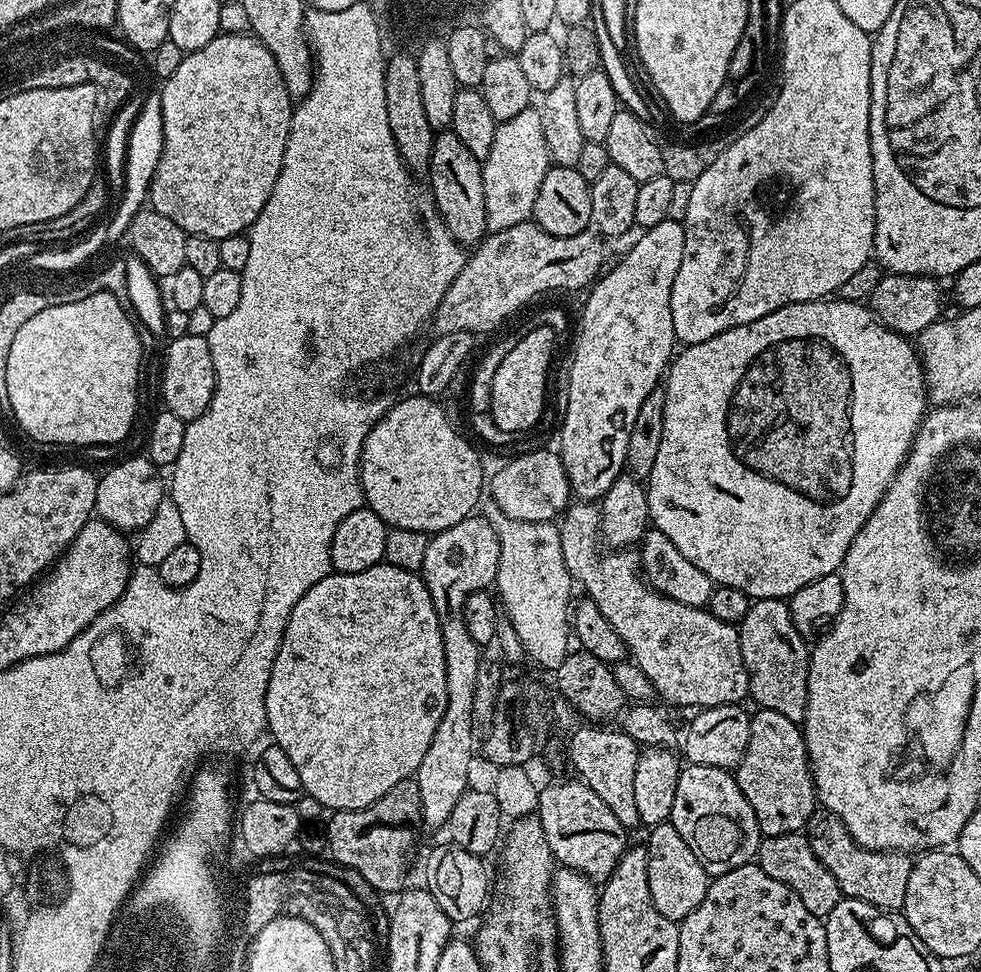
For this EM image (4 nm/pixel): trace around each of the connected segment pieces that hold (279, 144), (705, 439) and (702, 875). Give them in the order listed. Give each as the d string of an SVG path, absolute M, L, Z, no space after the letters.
M251 34L242 36L215 36L212 41L206 46L202 46L202 50L194 50L185 55L182 66L178 66L178 70L174 70L174 74L170 74L170 78L163 81L162 87L164 89L158 92L160 98L160 105L162 106L162 122L164 123L164 145L162 146L162 154L160 161L156 167L156 173L152 175L152 187L150 189L150 206L154 210L158 210L158 214L166 214L166 218L170 218L170 222L178 222L178 226L182 226L182 230L187 232L190 236L205 236L211 240L221 240L222 238L230 238L231 236L238 236L247 233L251 229L252 223L258 218L258 214L262 214L262 210L266 206L266 202L270 198L270 194L274 190L274 182L278 182L278 174L282 170L282 158L286 154L286 142L290 134L290 122L292 121L292 114L294 111L294 101L286 90L286 82L282 82L282 70L278 70L278 62L274 62L274 54L270 54L270 50L266 50L266 46L260 40L256 39Z
M825 298L823 300L807 300L801 304L787 304L754 322L746 322L742 326L734 326L722 334L714 334L714 338L706 338L706 342L687 345L683 349L684 353L677 355L671 361L666 372L666 379L663 381L664 389L664 418L662 421L662 446L658 446L658 458L654 461L654 470L646 477L646 487L648 490L648 505L650 506L651 527L662 530L674 546L678 546L689 562L694 562L702 574L706 574L716 584L722 586L734 586L741 588L750 598L787 598L795 594L797 588L806 586L811 580L822 578L831 572L839 573L840 565L846 558L846 550L850 550L850 542L862 530L866 518L875 508L881 507L884 495L888 492L888 487L892 484L892 479L901 475L908 454L912 450L912 443L916 437L916 431L920 429L920 423L924 420L926 409L929 407L928 389L924 387L924 368L920 365L918 349L909 337L899 336L894 330L890 330L872 311L867 303L855 300L841 300L839 298Z
M672 823L654 824L647 829L648 877L650 878L650 898L658 906L658 914L677 922L684 920L706 898L710 883L707 870L694 858L694 850L686 846L686 838L678 834Z

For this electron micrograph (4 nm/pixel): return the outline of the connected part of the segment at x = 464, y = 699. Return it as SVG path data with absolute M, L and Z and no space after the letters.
M470 515L462 522L435 533L426 546L426 562L422 569L424 585L430 590L430 598L438 614L442 650L446 658L446 710L414 777L420 799L420 819L432 828L443 829L447 825L450 810L454 810L458 798L468 791L472 747L475 749L478 744L478 736L476 738L472 731L478 727L474 714L474 690L478 686L478 670L482 666L482 648L474 642L474 638L470 638L470 630L466 630L464 607L470 594L483 592L495 585L500 561L498 534L491 519L480 515Z

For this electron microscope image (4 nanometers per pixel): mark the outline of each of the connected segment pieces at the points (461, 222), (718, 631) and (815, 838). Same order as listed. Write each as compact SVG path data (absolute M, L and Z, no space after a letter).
M440 130L432 138L431 172L430 195L440 219L448 228L448 233L461 246L479 244L489 231L482 161L474 158L470 150L466 150L466 145L462 142L462 138L458 138L458 134L454 134L451 130Z
M577 499L575 502L569 503L562 513L562 519L559 521L558 527L562 538L562 559L565 560L573 581L579 587L581 584L588 591L585 592L587 599L592 600L594 606L598 606L598 610L602 610L602 618L606 618L606 622L610 622L610 626L614 626L614 630L618 633L618 638L622 638L627 655L642 670L642 674L646 674L646 678L650 678L653 693L658 694L664 700L669 700L672 704L677 704L680 708L692 708L691 710L713 708L723 704L740 704L743 701L743 696L747 697L749 695L748 671L742 658L742 646L740 645L740 634L737 625L718 622L718 618L714 618L714 614L710 614L707 607L695 608L694 606L686 606L682 602L674 602L674 598L666 598L660 592L655 592L650 588L648 581L644 579L641 573L640 558L635 551L606 550L600 535L600 510L593 501Z
M817 807L810 814L803 833L808 839L810 850L814 850L814 858L834 874L834 882L838 882L841 893L847 899L870 902L870 906L881 910L900 910L906 898L906 882L910 882L910 870L914 860L907 852L875 852L869 848L858 846L846 830L842 818L830 810Z

